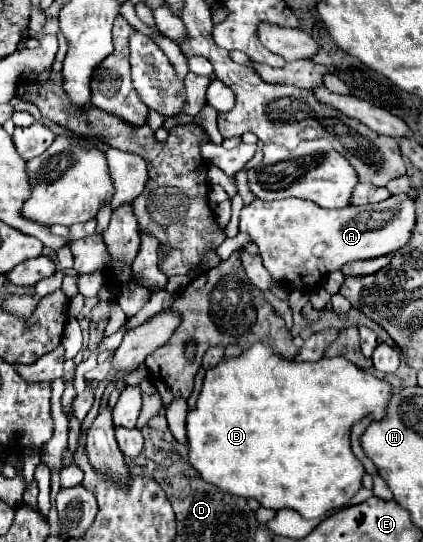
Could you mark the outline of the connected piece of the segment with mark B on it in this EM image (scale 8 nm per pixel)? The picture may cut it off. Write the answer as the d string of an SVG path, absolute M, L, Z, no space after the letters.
M257 342L253 344L249 350L245 350L243 354L235 356L235 358L221 358L221 362L207 370L205 378L203 378L203 388L201 394L197 398L197 404L193 410L189 410L187 414L187 448L189 448L189 464L201 474L201 478L207 484L217 486L219 490L233 494L233 496L241 496L241 498L255 498L261 506L265 508L273 508L273 510L281 510L281 508L291 508L297 510L303 518L319 518L325 512L331 512L335 508L343 508L359 490L361 486L361 476L363 476L363 466L361 462L353 456L351 446L349 446L349 430L353 426L353 422L357 422L361 416L365 416L367 412L377 420L383 416L385 412L385 404L389 402L391 396L391 386L379 378L375 378L369 370L361 370L355 364L351 364L345 358L321 358L317 362L297 362L297 360L287 360L283 356L279 356L269 344Z

